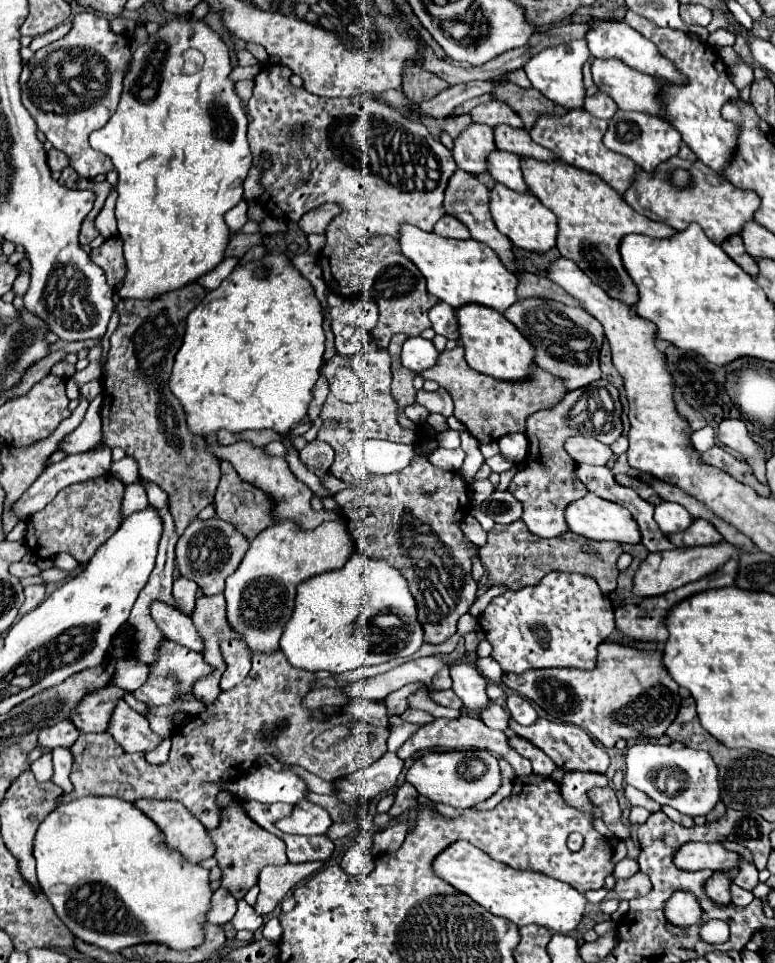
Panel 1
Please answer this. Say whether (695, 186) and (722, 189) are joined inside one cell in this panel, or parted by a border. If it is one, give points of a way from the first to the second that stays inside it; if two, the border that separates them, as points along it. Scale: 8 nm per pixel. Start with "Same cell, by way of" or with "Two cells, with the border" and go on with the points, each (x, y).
Same cell, by way of (709, 192)

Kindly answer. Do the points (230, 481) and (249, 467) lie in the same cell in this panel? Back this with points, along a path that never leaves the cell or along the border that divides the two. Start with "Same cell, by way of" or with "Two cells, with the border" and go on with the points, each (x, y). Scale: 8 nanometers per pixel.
Two cells, with the border (220, 460), (230, 461), (243, 481), (251, 482), (253, 485), (256, 485), (256, 488), (262, 489), (273, 498), (276, 522)

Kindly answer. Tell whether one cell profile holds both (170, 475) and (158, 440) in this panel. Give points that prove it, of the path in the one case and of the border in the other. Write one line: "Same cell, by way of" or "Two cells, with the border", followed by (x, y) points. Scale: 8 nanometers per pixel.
Same cell, by way of (165, 458)

